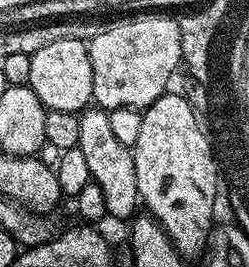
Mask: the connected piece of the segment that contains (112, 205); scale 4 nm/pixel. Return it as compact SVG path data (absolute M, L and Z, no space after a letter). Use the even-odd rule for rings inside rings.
M87 107L82 110L80 114L80 143L77 148L84 151L84 160L88 162L91 182L96 187L100 187L100 191L104 194L104 207L107 214L111 218L133 218L140 205L138 188L136 187L136 163L132 149L124 146L115 138L107 110L97 107Z

